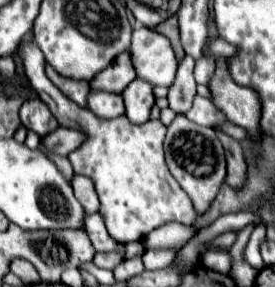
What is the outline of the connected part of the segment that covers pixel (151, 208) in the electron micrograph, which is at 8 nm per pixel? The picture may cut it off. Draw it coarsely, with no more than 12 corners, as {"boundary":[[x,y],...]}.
{"boundary":[[24,41],[32,87],[86,141],[68,159],[92,179],[116,241],[198,219],[164,163],[166,125],[74,105]]}

